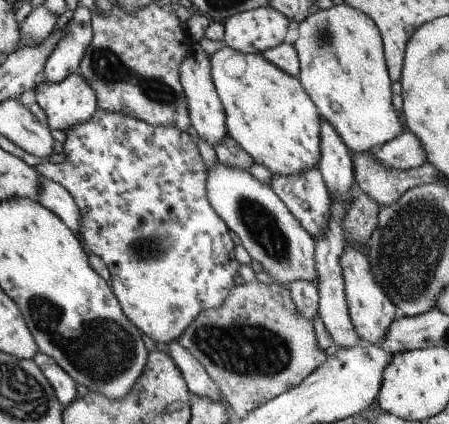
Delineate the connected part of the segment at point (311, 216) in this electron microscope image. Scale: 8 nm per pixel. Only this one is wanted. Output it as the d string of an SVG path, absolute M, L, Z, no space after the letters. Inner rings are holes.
M318 165L292 175L273 175L270 180L270 187L307 234L313 238L322 233L330 213L330 196Z

